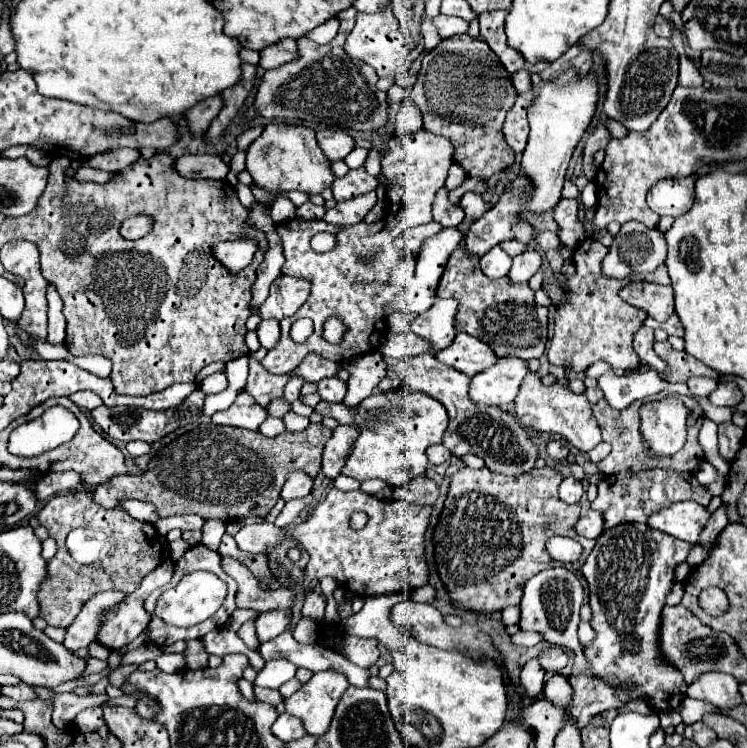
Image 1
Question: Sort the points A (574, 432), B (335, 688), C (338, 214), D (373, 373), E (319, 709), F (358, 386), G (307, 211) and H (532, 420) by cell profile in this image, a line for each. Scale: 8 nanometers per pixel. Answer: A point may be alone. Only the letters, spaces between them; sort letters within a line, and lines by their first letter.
A H
B E
C
D F
G

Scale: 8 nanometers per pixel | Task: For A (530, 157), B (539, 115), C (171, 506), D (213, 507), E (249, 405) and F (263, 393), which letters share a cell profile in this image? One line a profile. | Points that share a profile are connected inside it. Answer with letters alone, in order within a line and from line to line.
A B
C D
E
F

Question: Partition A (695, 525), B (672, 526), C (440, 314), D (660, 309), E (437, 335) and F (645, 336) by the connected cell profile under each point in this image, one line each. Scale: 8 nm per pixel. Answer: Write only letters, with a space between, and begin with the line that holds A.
A B
C E
D
F

